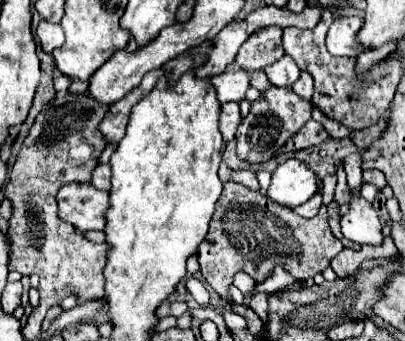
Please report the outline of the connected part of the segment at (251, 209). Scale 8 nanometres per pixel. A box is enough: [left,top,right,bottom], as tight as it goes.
[197,182,343,304]

